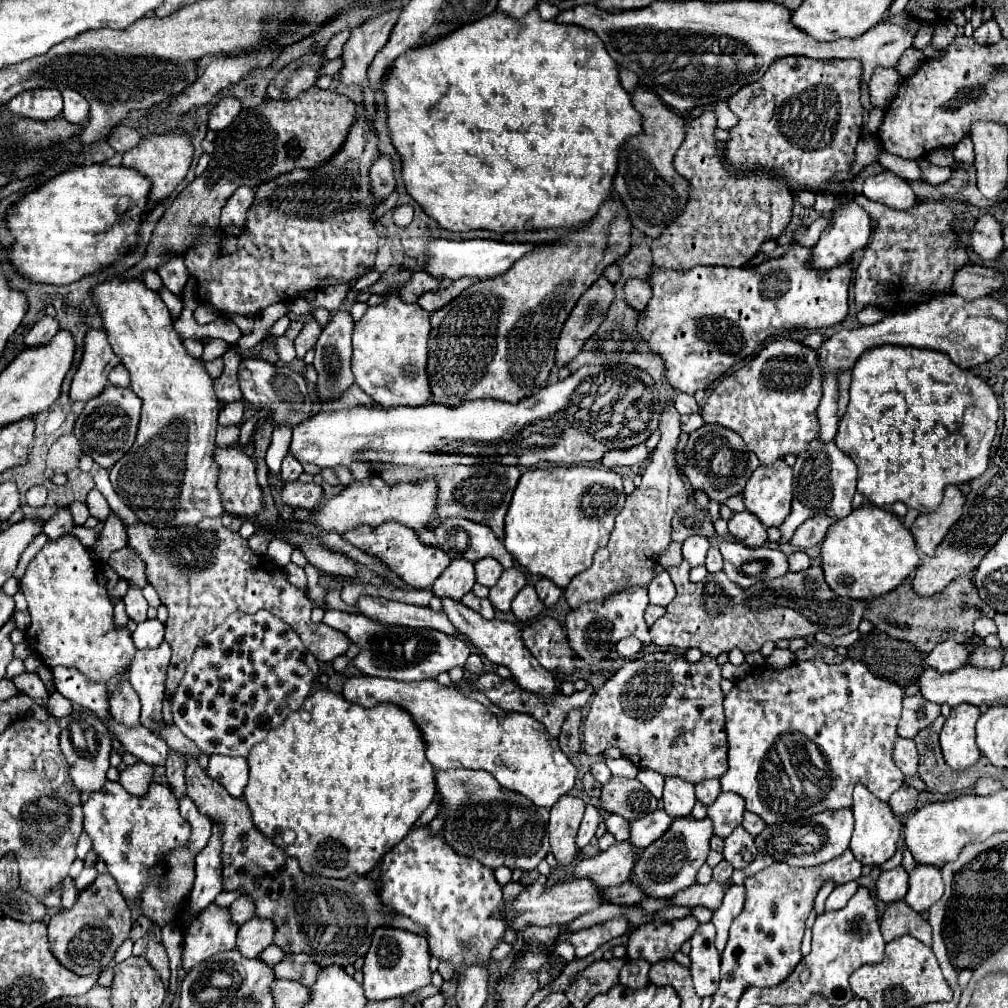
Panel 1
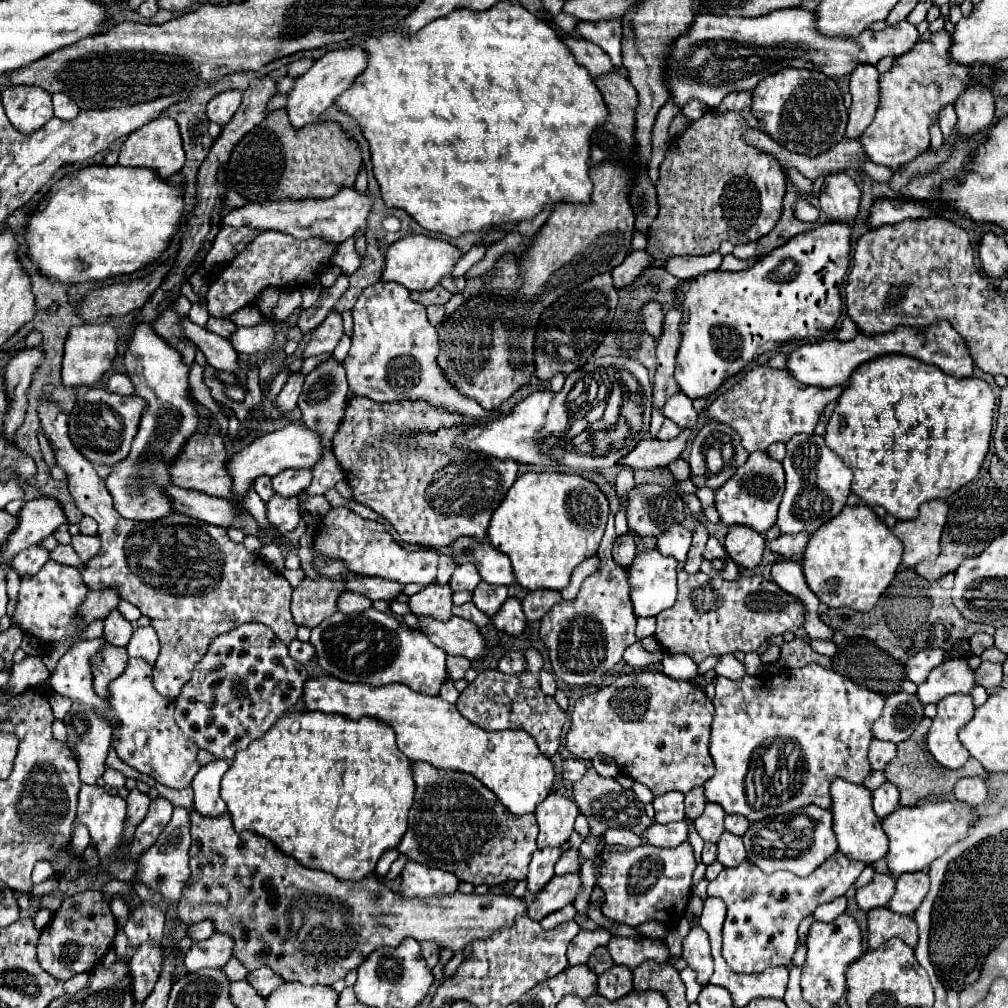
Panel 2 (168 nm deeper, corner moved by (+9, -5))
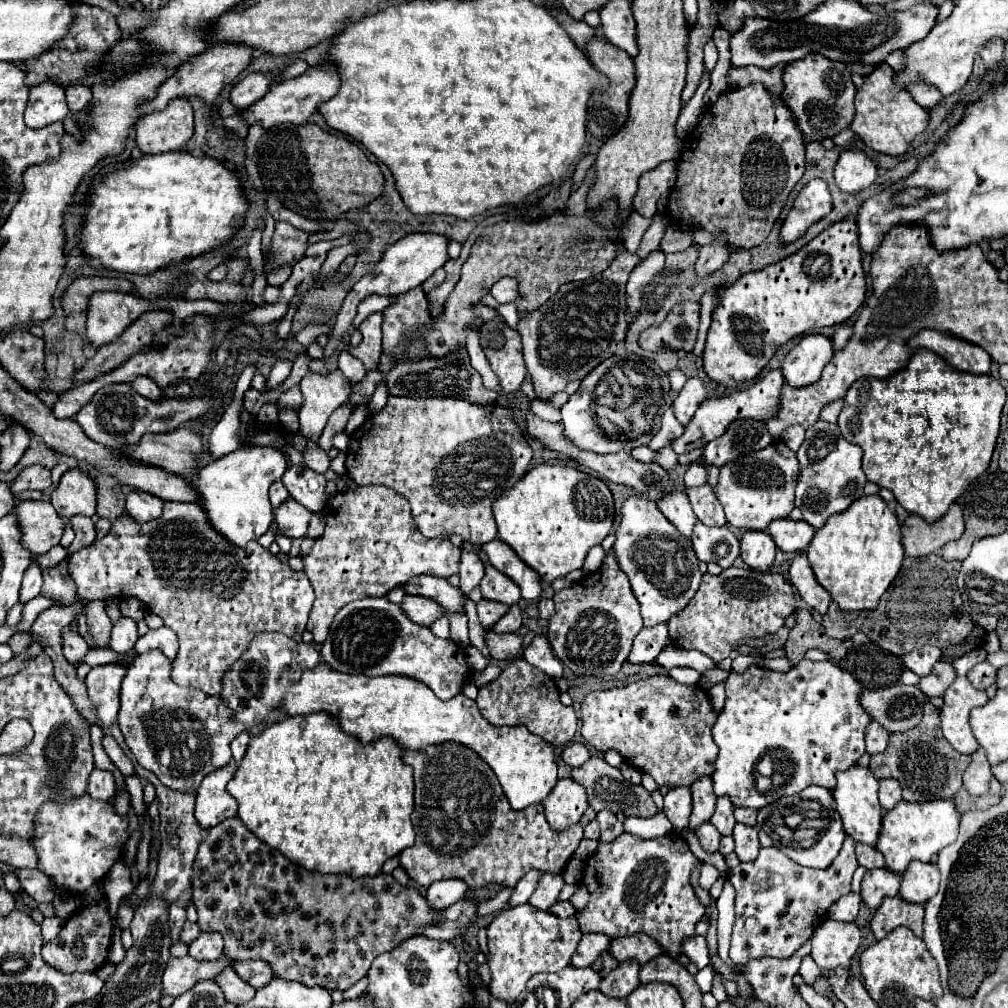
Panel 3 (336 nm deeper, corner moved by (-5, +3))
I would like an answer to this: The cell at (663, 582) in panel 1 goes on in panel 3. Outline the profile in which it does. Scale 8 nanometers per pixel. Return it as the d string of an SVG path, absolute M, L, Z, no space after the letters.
M632 494L622 502L622 518L614 536L616 560L622 572L628 576L632 592L640 602L644 626L650 628L656 624L666 624L694 598L702 580L698 558L694 556L690 540L686 540L674 528L674 524L666 520L652 500L644 500L638 494Z

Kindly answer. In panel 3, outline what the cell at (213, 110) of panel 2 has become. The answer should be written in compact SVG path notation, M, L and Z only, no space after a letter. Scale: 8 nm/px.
M250 72L248 76L244 76L230 92L230 102L236 106L236 108L246 108L250 106L252 102L260 100L270 88L270 80L260 74L260 72Z

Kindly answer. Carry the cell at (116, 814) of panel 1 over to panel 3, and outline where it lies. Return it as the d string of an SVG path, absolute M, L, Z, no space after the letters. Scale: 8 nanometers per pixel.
M94 768L88 778L88 794L96 800L112 800L114 792L116 792L116 784L112 772Z

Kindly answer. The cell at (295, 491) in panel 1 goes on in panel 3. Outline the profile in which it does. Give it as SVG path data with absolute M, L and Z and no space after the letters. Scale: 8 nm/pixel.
M288 498L280 508L274 510L274 524L278 532L282 532L288 538L304 538L310 516L312 514L302 504Z

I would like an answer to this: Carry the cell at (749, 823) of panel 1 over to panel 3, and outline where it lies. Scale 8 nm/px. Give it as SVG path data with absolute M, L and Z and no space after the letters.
M734 808L734 818L740 824L748 824L748 826L756 826L756 810L754 808Z

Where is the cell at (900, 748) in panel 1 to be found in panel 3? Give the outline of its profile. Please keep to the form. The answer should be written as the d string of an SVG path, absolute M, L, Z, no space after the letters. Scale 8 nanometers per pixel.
M872 720L870 728L866 728L866 752L868 754L878 754L884 752L888 746L890 732L886 732L878 722Z

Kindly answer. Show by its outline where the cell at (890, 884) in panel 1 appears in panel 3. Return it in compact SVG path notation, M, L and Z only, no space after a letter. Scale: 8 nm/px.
M886 868L866 870L860 896L870 910L876 910L886 896L896 896L898 888L900 888L900 874L888 872Z

